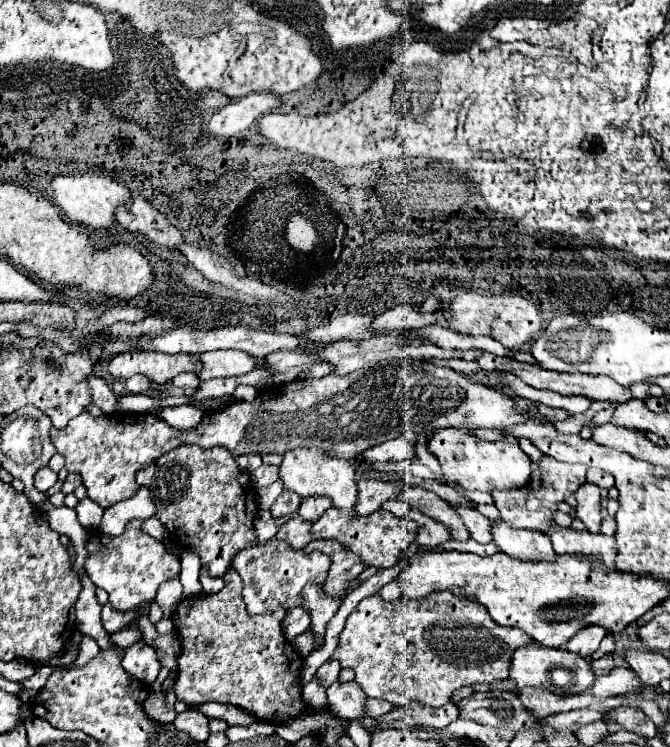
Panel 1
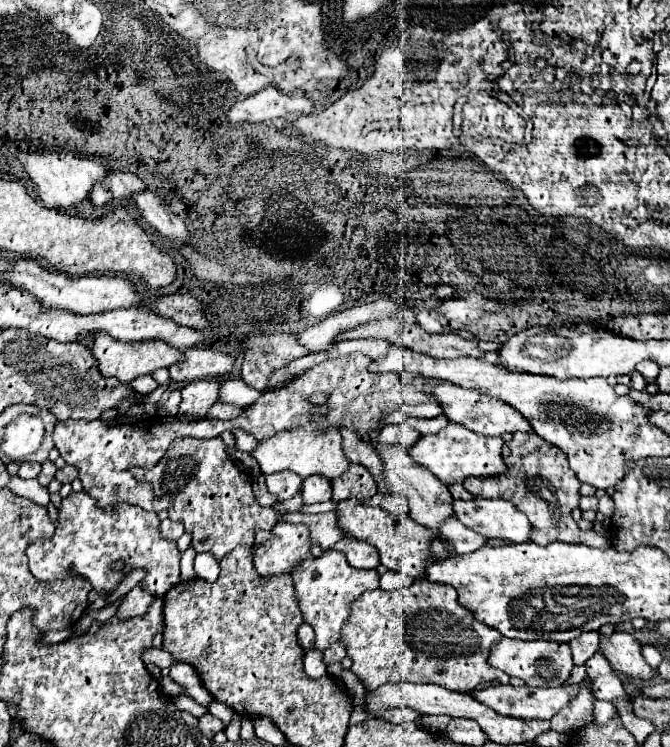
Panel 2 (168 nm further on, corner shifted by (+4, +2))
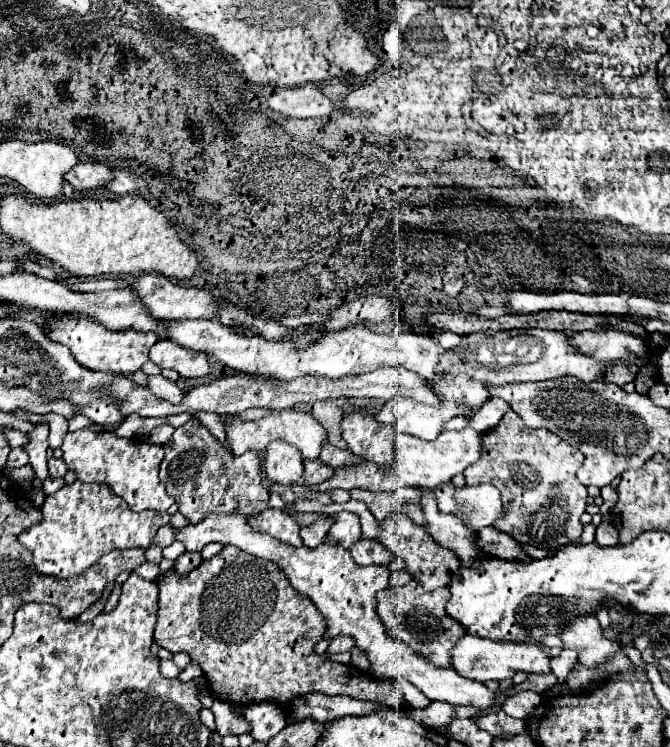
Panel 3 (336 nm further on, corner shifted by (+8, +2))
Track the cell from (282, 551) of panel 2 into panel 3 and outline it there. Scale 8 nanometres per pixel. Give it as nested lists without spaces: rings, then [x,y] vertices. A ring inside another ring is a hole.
[[[267,509],[261,511],[259,515],[253,515],[247,519],[247,523],[261,533],[269,533],[279,541],[285,541],[293,547],[301,547],[303,541],[299,537],[299,523],[295,523],[293,517],[283,513],[281,509]]]

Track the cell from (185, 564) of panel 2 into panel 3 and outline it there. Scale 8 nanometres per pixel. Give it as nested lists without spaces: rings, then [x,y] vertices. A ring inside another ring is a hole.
[[[209,515],[207,519],[203,519],[201,523],[197,525],[187,525],[183,529],[175,529],[175,539],[181,541],[187,551],[201,551],[207,543],[221,543],[221,545],[235,545],[255,557],[263,557],[263,559],[269,559],[269,561],[275,561],[283,571],[285,575],[289,577],[291,585],[301,593],[301,595],[307,595],[315,605],[317,609],[323,613],[323,617],[327,619],[327,631],[325,635],[327,637],[337,637],[337,635],[351,635],[355,639],[355,645],[361,647],[369,661],[371,661],[371,667],[369,671],[379,675],[379,677],[393,677],[393,679],[405,679],[409,683],[413,683],[421,693],[425,693],[427,699],[431,701],[443,701],[443,703],[451,703],[451,705],[471,705],[475,707],[477,711],[487,711],[489,707],[495,705],[495,693],[491,693],[483,683],[479,681],[471,681],[471,679],[463,679],[461,675],[457,675],[457,671],[453,671],[451,667],[435,667],[433,663],[429,663],[427,657],[419,655],[417,651],[413,651],[411,647],[407,647],[403,641],[397,641],[393,637],[387,635],[381,619],[377,617],[377,591],[389,587],[389,567],[385,565],[373,565],[373,567],[359,567],[353,559],[351,559],[351,553],[341,547],[335,539],[331,537],[325,537],[323,543],[315,549],[309,549],[309,547],[291,547],[287,543],[279,543],[279,539],[271,539],[271,535],[265,535],[265,533],[259,533],[259,531],[253,531],[243,515]]]

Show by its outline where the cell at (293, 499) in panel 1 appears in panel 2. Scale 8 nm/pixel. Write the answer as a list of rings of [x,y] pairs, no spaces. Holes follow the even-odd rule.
[[[283,471],[283,473],[275,473],[275,475],[265,475],[267,481],[267,489],[271,495],[275,495],[279,501],[283,499],[291,499],[301,491],[301,483],[303,479],[299,479],[299,475]]]

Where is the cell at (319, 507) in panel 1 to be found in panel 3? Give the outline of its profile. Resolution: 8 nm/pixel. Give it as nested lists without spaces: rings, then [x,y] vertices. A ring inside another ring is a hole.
[[[319,459],[305,463],[305,475],[303,475],[305,483],[319,483],[319,481],[329,479],[331,475],[333,475],[331,467],[327,467],[325,463],[321,463]]]

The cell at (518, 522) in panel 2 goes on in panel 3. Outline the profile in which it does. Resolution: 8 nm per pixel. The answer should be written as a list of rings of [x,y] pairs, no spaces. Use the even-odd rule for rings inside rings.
[[[445,483],[435,489],[439,511],[459,515],[471,529],[481,531],[491,525],[497,517],[503,515],[501,495],[493,485],[475,485],[475,487],[453,487],[453,483]]]

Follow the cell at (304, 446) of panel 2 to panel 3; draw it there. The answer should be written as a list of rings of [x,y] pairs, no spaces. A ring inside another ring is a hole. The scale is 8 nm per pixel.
[[[281,409],[281,411],[269,411],[265,417],[261,417],[257,421],[245,421],[245,423],[239,417],[231,415],[229,423],[225,427],[225,435],[227,435],[227,441],[229,441],[231,451],[235,455],[243,455],[249,449],[261,453],[261,451],[265,451],[265,447],[271,441],[283,439],[283,441],[287,441],[289,445],[295,445],[301,451],[303,461],[309,461],[309,459],[313,461],[321,453],[321,445],[327,437],[327,431],[321,427],[321,423],[311,413],[301,413],[301,411],[295,411],[295,409]]]

